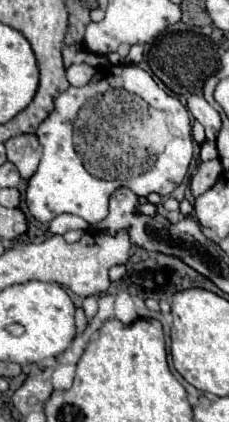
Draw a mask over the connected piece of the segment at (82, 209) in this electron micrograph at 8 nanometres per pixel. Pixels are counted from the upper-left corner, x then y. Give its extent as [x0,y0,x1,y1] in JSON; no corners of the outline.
[26,64,194,224]

